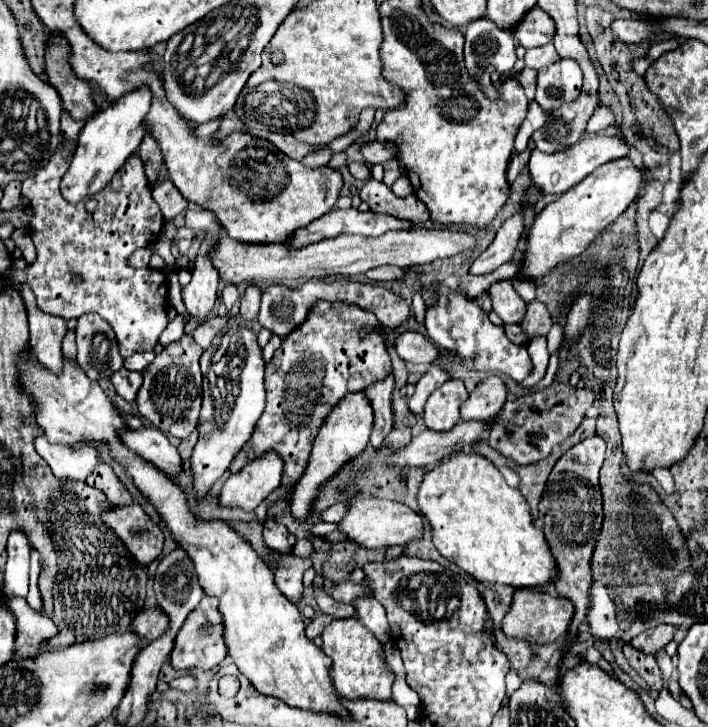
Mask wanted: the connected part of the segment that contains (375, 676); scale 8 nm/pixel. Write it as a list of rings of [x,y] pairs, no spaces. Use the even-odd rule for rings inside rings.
[[[335,618],[323,632],[323,652],[333,660],[333,686],[341,698],[377,698],[391,700],[395,674],[385,664],[385,652],[379,640],[369,632],[359,618]]]

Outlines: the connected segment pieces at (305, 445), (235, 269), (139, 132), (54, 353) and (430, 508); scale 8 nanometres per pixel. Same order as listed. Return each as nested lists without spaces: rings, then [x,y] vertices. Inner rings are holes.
[[[319,300],[311,306],[305,322],[283,340],[281,348],[265,366],[265,410],[257,420],[251,438],[245,442],[245,448],[233,458],[231,472],[237,472],[245,462],[259,458],[267,450],[277,450],[285,460],[281,482],[285,486],[295,486],[299,482],[317,428],[321,428],[333,406],[345,394],[365,390],[369,382],[377,382],[377,378],[391,374],[391,360],[385,342],[381,342],[377,334],[371,334],[369,338],[359,336],[361,326],[367,324],[379,326],[369,310],[355,304]]]
[[[413,226],[409,230],[389,232],[377,238],[369,236],[355,236],[355,234],[341,234],[337,238],[321,240],[317,244],[309,244],[305,248],[293,250],[285,244],[247,244],[237,242],[223,234],[221,246],[217,246],[217,254],[213,254],[213,262],[217,262],[217,270],[221,270],[223,282],[267,282],[267,280],[295,280],[295,278],[325,278],[325,276],[357,276],[365,274],[371,268],[393,264],[399,268],[407,268],[411,264],[425,264],[437,258],[455,256],[467,248],[473,248],[473,236],[439,230],[439,228],[425,228]]]
[[[139,86],[133,92],[123,94],[115,102],[107,104],[97,118],[87,120],[79,134],[79,144],[75,150],[75,156],[71,160],[71,166],[67,174],[61,180],[61,194],[69,204],[77,204],[89,194],[95,194],[97,190],[103,190],[109,178],[125,164],[129,154],[135,154],[143,136],[145,136],[145,126],[143,120],[151,108],[151,90],[147,86]]]
[[[19,284],[19,290],[21,290],[21,296],[25,300],[27,314],[29,314],[31,350],[43,366],[47,366],[49,370],[59,374],[61,366],[63,366],[61,340],[67,332],[67,324],[65,324],[63,318],[51,316],[51,314],[45,314],[43,310],[39,310],[39,306],[35,302],[35,296],[29,290],[29,286]]]
[[[453,452],[449,458],[439,462],[433,470],[425,472],[425,478],[417,492],[417,504],[421,514],[429,520],[433,532],[433,544],[449,562],[471,574],[479,582],[501,582],[515,588],[541,588],[557,576],[553,556],[545,542],[543,530],[533,526],[529,504],[517,488],[511,488],[491,460],[477,452]]]

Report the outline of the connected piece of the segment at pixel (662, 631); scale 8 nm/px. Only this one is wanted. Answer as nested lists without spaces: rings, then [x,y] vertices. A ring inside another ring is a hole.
[[[655,626],[651,630],[645,630],[641,632],[639,636],[635,636],[631,640],[631,646],[643,654],[655,654],[657,650],[665,648],[671,640],[673,640],[673,634],[675,634],[675,628],[673,626]]]

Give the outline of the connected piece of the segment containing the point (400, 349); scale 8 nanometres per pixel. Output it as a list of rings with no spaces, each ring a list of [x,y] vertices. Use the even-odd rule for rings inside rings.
[[[411,330],[399,332],[393,340],[393,346],[405,362],[413,362],[413,364],[433,364],[435,358],[439,356],[437,344],[431,344],[429,338]]]

